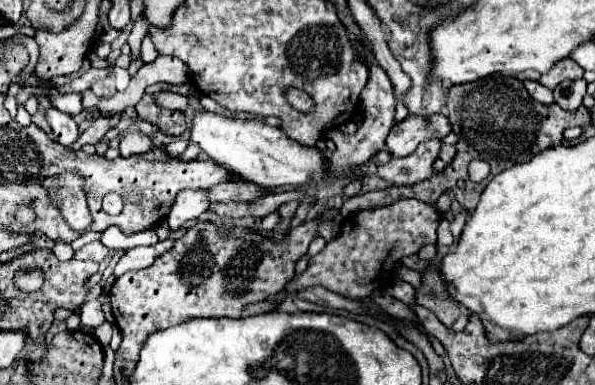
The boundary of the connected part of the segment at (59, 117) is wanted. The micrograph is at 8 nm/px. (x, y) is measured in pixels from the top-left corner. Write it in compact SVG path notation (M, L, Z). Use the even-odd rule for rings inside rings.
M52 108L52 110L46 112L46 118L48 118L50 126L52 126L56 142L60 142L64 146L72 146L78 140L78 136L80 136L78 134L78 124L74 122L72 116L68 116L68 114Z

